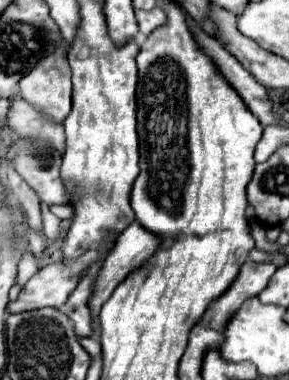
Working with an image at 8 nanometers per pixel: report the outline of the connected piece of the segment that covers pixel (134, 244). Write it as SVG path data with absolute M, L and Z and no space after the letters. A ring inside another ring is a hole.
M135 220L127 230L123 230L123 232L119 234L119 238L117 238L117 242L115 242L115 248L113 248L113 250L107 254L107 258L103 260L103 266L101 266L95 282L93 282L93 296L91 296L91 300L89 300L91 330L99 330L99 310L101 310L101 306L109 300L109 296L113 294L113 290L117 288L117 284L121 284L131 270L135 270L135 268L139 268L143 262L147 262L147 260L155 254L155 250L157 250L159 246L161 246L161 238L159 238L157 234L149 232L147 228L143 228L137 220Z

